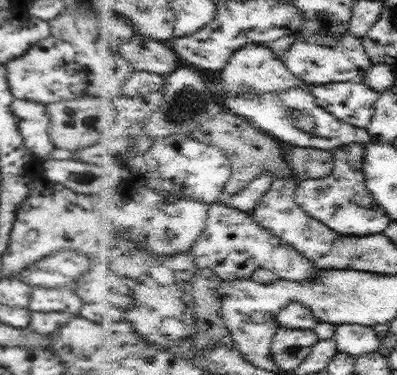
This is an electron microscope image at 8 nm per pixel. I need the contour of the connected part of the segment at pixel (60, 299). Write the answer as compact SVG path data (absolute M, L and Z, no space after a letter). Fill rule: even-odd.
M33 287L31 289L29 309L32 312L60 311L77 315L82 305L80 297L67 287L60 289Z

